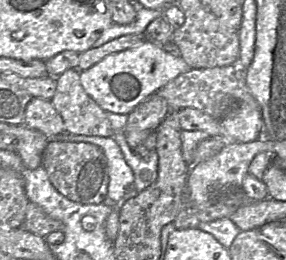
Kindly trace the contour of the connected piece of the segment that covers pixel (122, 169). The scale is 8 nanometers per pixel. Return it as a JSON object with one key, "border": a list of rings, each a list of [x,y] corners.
{"border":[[[70,136],[71,142],[90,143],[100,147],[106,157],[109,182],[107,197],[120,202],[134,182],[134,174],[126,163],[119,145],[112,137],[99,136]]]}

